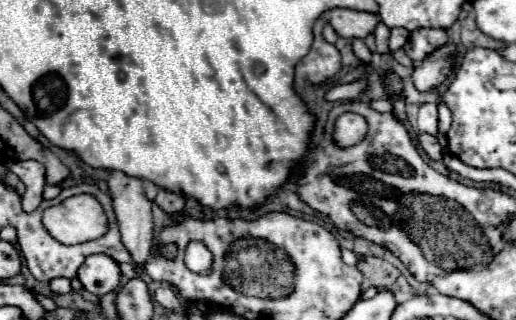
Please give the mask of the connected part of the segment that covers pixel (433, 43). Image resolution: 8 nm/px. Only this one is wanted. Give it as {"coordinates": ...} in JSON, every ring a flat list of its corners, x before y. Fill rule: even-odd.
{"coordinates":[[420,27,416,31,410,31,410,39,404,45,404,51,412,61,422,61,428,53,438,49,446,41,448,41,448,35,446,35,444,29]]}

